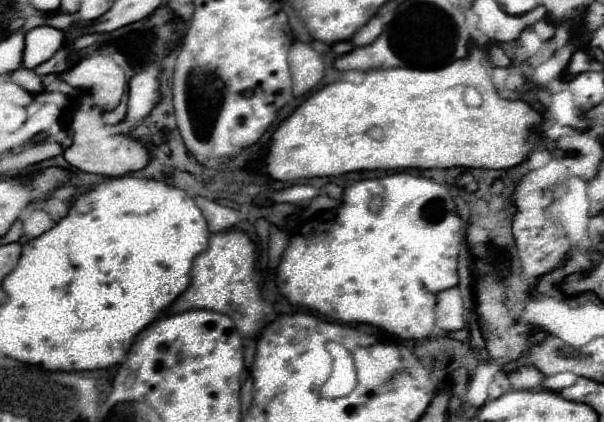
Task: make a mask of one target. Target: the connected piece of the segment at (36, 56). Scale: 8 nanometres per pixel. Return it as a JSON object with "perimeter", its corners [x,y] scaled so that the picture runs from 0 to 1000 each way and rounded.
{"perimeter":[[[60,62],[43,76],[43,118],[40,118],[40,156],[60,161],[70,147],[83,142],[93,118],[106,109],[106,76],[86,62]]]}

